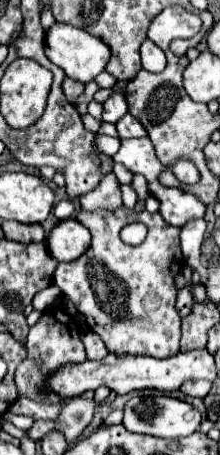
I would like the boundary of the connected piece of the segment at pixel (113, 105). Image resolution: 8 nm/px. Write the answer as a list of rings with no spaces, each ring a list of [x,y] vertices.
[[[114,93],[114,95],[104,103],[102,121],[106,121],[106,123],[116,123],[116,121],[122,119],[126,113],[128,113],[126,97],[124,97],[122,93]]]

